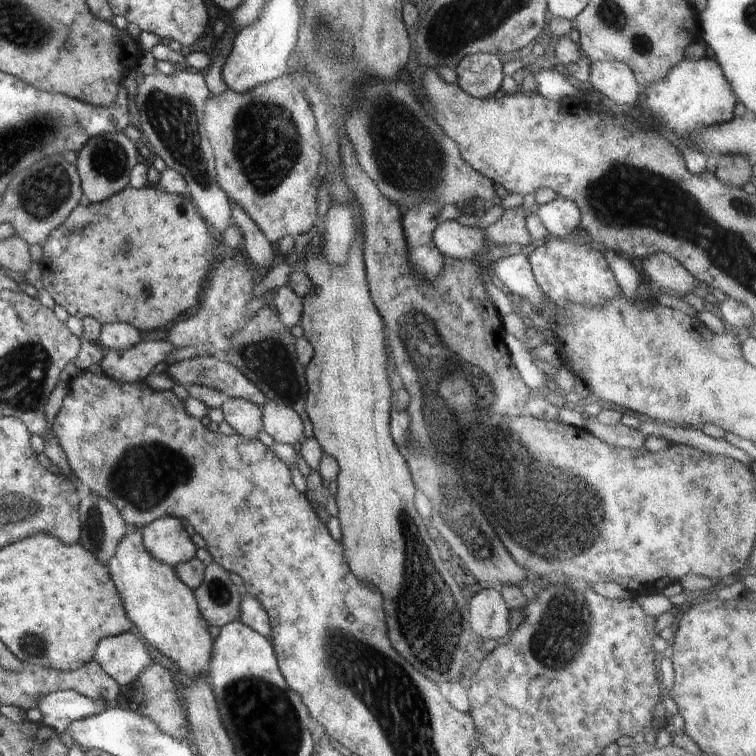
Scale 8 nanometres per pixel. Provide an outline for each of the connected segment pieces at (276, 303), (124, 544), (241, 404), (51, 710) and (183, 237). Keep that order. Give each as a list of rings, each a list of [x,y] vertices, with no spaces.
[[[284,285],[271,291],[271,304],[278,311],[280,322],[289,331],[302,322],[302,314],[304,314],[302,297],[298,296],[290,286]]]
[[[129,528],[126,536],[118,544],[116,554],[108,560],[108,568],[110,568],[112,580],[124,603],[126,616],[138,628],[142,636],[162,654],[166,654],[168,658],[174,660],[182,675],[189,679],[194,678],[194,676],[206,676],[209,679],[210,660],[212,660],[212,648],[214,648],[214,639],[209,631],[210,626],[196,606],[194,593],[176,576],[174,567],[158,562],[144,548],[141,529]]]
[[[228,397],[221,409],[224,420],[234,428],[236,434],[248,440],[258,439],[258,434],[264,426],[261,407],[244,399]]]
[[[73,690],[50,692],[34,706],[42,714],[42,722],[61,735],[71,722],[86,718],[102,710],[100,702],[94,702]]]
[[[127,186],[122,189],[118,194],[111,196],[108,200],[103,200],[99,203],[90,203],[87,206],[79,204],[70,212],[68,218],[59,226],[54,229],[42,244],[42,266],[44,267],[43,288],[48,290],[48,294],[52,296],[56,304],[60,304],[69,316],[75,316],[80,319],[84,317],[95,318],[101,325],[110,323],[128,322],[138,330],[155,330],[166,326],[168,322],[174,322],[178,316],[182,316],[184,312],[188,312],[190,308],[198,306],[200,294],[204,290],[204,286],[208,286],[208,274],[215,266],[216,260],[214,259],[214,240],[208,234],[206,224],[202,222],[196,205],[189,197],[184,195],[170,194],[152,186],[145,186],[139,189]]]

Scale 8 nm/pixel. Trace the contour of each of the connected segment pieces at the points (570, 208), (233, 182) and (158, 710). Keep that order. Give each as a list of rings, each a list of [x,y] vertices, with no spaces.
[[[557,196],[540,205],[537,215],[551,237],[570,238],[580,228],[580,209],[568,198]]]
[[[284,74],[272,82],[266,82],[266,84],[260,84],[244,94],[238,94],[228,89],[224,94],[217,94],[208,99],[206,103],[206,116],[204,116],[204,128],[208,132],[208,142],[214,150],[214,156],[216,156],[216,180],[220,184],[220,188],[224,190],[224,194],[228,196],[231,202],[240,204],[248,216],[254,220],[254,223],[264,233],[264,236],[272,243],[278,244],[279,240],[285,236],[292,236],[297,239],[302,232],[308,232],[314,224],[319,221],[318,217],[318,204],[316,202],[318,189],[317,180],[314,182],[312,178],[318,176],[318,166],[320,166],[320,138],[318,138],[318,128],[316,128],[316,122],[311,106],[307,102],[307,98],[301,92],[301,89],[295,85],[290,74]]]
[[[152,662],[138,674],[136,682],[144,692],[144,702],[135,711],[148,716],[160,732],[176,740],[189,738],[186,710],[176,694],[176,685],[168,669]]]

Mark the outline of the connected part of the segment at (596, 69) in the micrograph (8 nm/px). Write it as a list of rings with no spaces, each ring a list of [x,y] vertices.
[[[594,61],[588,87],[602,92],[620,109],[634,108],[642,90],[632,69],[622,61]]]

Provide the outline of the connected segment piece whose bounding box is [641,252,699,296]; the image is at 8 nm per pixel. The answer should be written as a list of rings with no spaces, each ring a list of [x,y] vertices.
[[[656,252],[641,261],[646,280],[656,282],[661,289],[678,292],[679,296],[692,293],[699,285],[683,264],[664,252]]]

